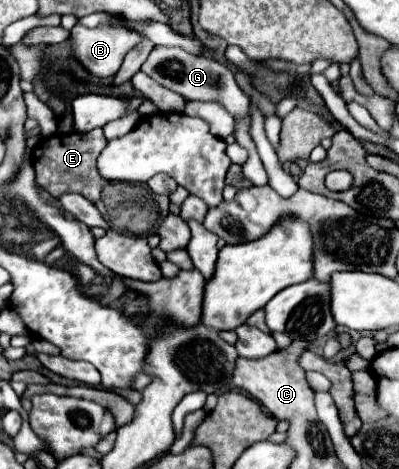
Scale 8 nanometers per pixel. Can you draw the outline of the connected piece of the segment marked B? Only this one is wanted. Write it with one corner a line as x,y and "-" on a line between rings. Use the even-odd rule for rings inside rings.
97,25
95,29
71,31
73,51
77,59
97,77
111,77
119,71
123,57
133,49
141,35
125,25

